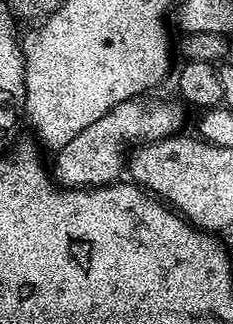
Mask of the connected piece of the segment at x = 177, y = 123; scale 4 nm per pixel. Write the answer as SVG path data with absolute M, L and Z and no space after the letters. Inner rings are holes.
M138 98L125 100L124 103L109 109L100 120L87 129L83 129L73 141L58 148L53 166L53 175L64 188L86 189L88 187L105 187L120 178L125 171L125 151L123 143L142 145L153 143L158 139L170 139L184 130L184 108L175 103L139 103Z

